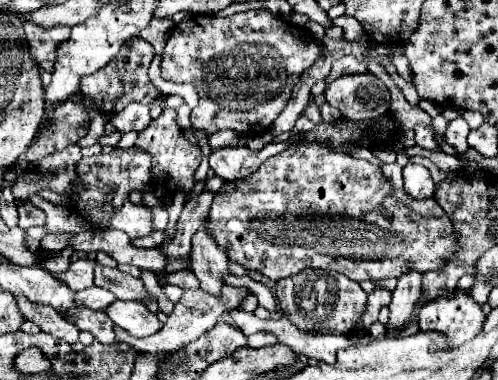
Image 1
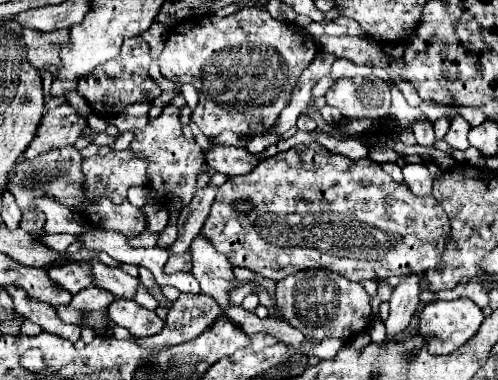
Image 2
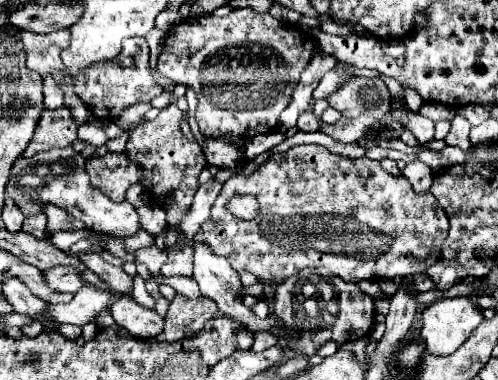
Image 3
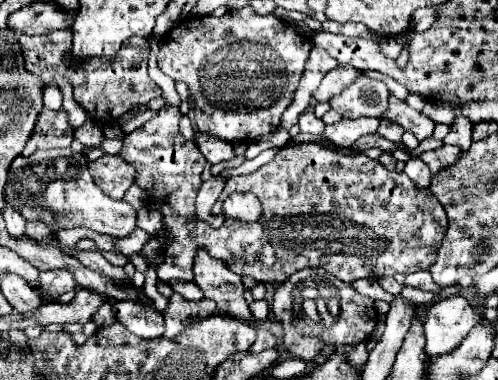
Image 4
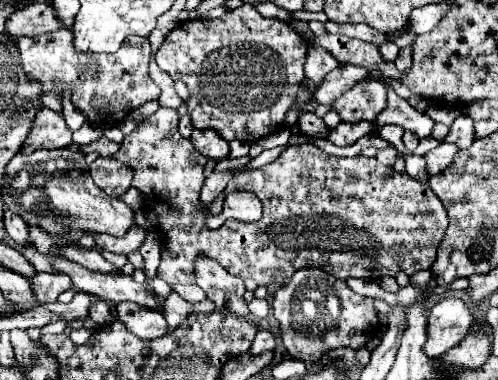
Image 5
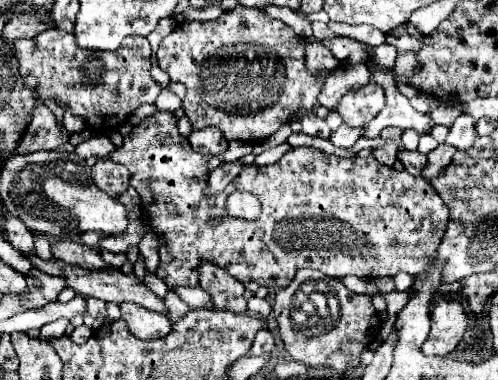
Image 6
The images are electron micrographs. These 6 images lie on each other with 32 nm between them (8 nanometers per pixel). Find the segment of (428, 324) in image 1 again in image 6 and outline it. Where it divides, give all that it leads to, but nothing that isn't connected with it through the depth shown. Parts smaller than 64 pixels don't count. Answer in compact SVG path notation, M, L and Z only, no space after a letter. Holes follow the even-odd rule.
M440 300L430 312L430 334L422 344L424 356L446 356L462 340L468 328L468 314L458 300Z

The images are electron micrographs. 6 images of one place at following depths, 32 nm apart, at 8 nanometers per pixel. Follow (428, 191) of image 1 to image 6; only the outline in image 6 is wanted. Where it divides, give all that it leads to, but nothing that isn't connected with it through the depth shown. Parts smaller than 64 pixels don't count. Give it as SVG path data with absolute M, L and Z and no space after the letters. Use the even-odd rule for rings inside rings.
M398 150L396 158L404 164L404 168L408 172L412 172L412 176L420 176L420 170L426 166L426 156L420 152L410 152L410 150Z

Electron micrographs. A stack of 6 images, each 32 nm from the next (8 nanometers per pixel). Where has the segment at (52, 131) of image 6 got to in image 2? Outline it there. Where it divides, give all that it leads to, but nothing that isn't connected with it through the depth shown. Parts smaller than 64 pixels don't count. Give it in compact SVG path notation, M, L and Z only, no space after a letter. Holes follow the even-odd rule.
M64 102L62 106L48 110L36 130L32 144L26 148L24 158L32 160L40 152L50 152L54 148L72 146L80 138L80 130L86 126L86 118L76 114L76 108Z

